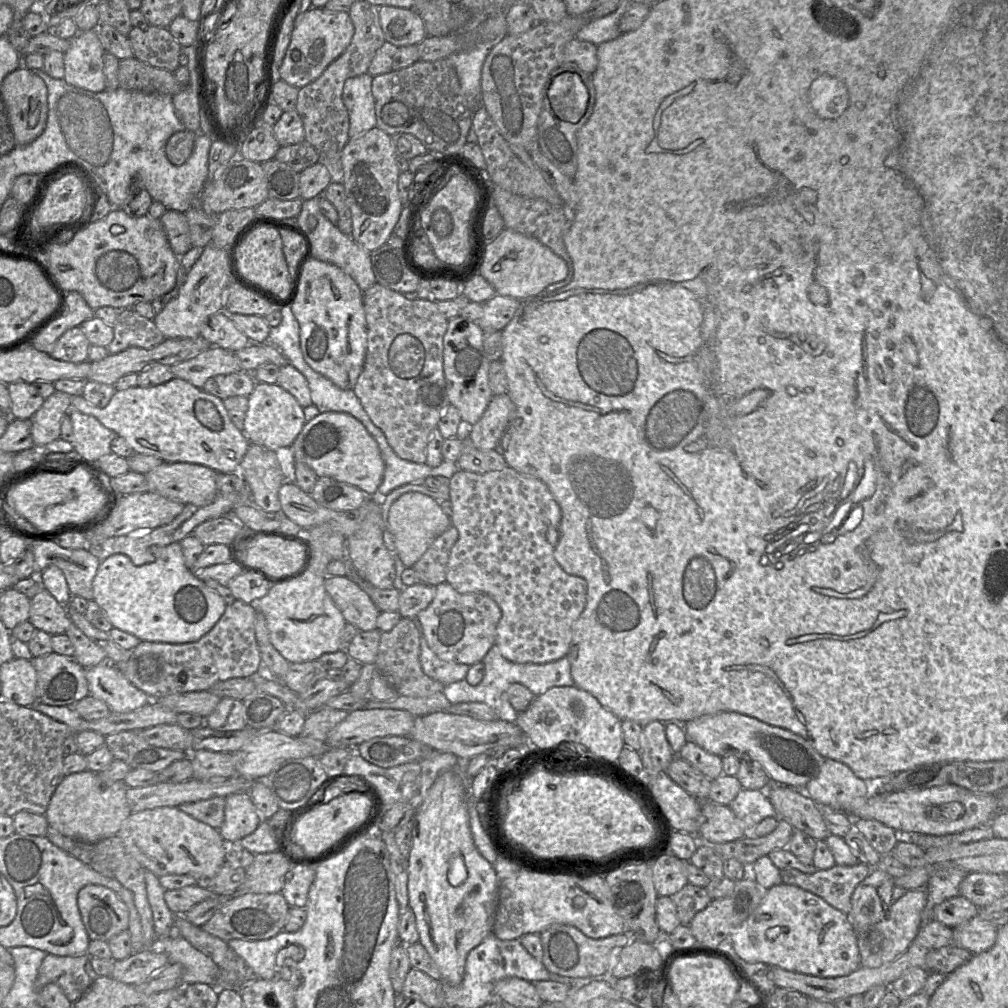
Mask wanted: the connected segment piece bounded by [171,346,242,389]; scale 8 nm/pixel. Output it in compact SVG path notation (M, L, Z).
M211 346L193 358L176 363L171 369L175 377L200 389L210 377L242 371L235 353L218 346Z

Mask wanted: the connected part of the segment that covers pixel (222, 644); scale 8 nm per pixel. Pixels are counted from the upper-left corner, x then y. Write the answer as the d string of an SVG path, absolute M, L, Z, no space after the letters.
M235 600L232 604L226 606L217 623L198 641L184 644L141 641L131 650L130 658L125 663L116 664L116 667L135 687L146 693L151 700L170 694L208 691L217 682L260 674L262 661L255 636L255 618L256 608L254 605Z

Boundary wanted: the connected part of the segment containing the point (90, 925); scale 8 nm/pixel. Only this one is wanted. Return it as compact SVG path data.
M90 884L77 896L77 904L90 940L109 941L129 927L129 911L111 889Z

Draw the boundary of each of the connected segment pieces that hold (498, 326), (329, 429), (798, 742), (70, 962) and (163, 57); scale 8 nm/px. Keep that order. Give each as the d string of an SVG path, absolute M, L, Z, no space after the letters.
M495 295L483 304L483 316L476 321L484 332L501 331L514 317L520 300Z
M323 412L305 422L291 445L294 460L308 465L318 477L330 477L362 490L367 497L378 497L385 465L376 440L355 417L344 412Z
M737 712L704 715L682 725L688 741L705 751L720 757L735 756L740 760L751 760L760 765L768 774L770 784L804 791L805 786L817 776L825 760L801 736Z
M88 953L78 956L56 956L48 954L43 959L35 980L36 990L47 984L57 984L73 1004L83 996L92 984L85 965L91 957Z
M148 26L145 30L132 27L128 34L134 57L153 67L174 72L179 65L182 46L168 28Z

